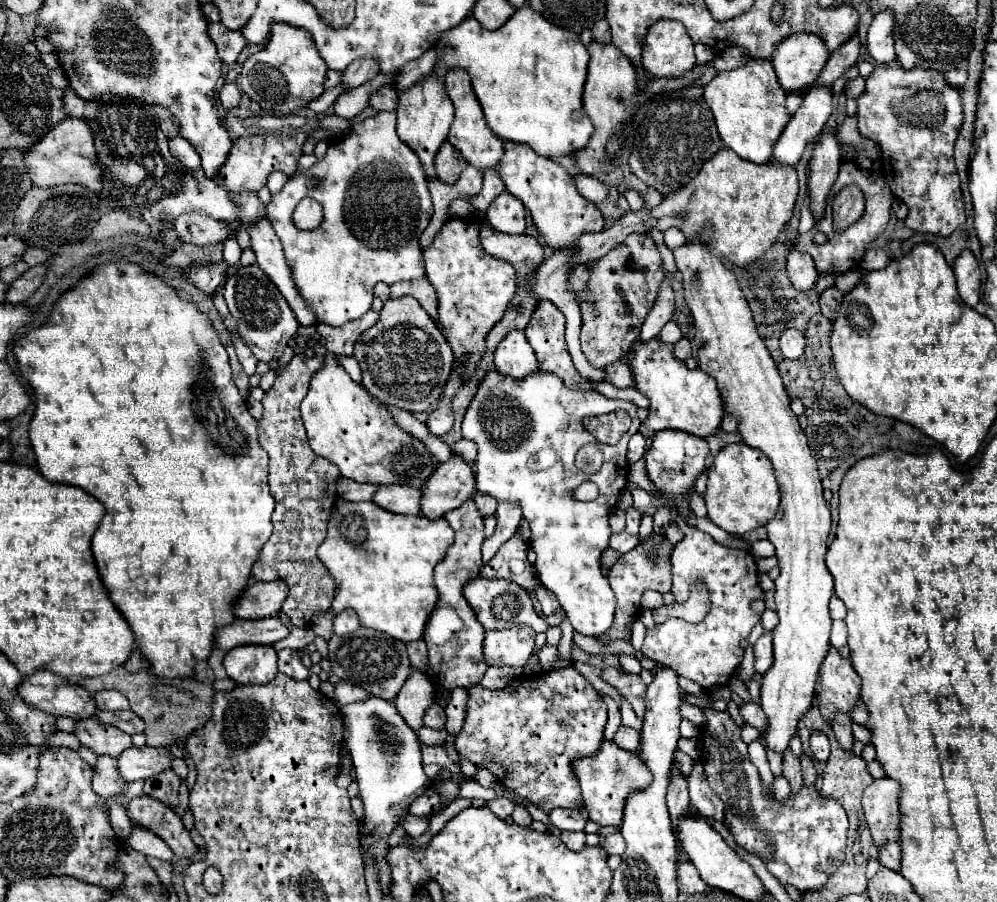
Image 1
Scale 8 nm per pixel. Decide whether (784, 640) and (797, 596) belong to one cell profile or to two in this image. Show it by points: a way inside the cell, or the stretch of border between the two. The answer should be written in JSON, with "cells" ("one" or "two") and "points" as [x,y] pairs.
{"cells":"one","points":[[791,618]]}

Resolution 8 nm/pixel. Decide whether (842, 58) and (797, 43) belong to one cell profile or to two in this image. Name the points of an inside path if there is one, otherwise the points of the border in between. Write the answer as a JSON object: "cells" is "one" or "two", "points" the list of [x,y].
{"cells":"two","points":[[813,86],[814,82],[818,79],[818,76],[820,76],[820,74],[822,73],[822,70],[824,69],[826,62],[828,62],[831,53]]}

